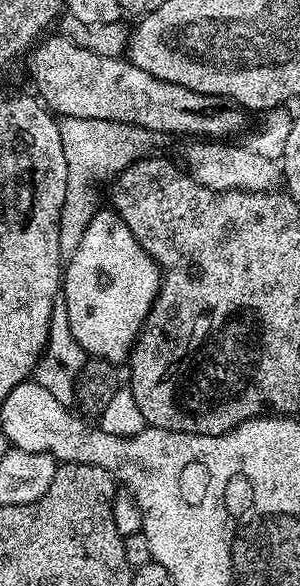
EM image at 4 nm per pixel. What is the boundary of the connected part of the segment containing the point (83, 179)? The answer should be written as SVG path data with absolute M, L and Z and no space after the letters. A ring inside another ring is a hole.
M64 117L59 121L59 130L61 147L65 147L67 168L67 190L65 203L61 207L59 242L64 258L68 258L73 255L73 251L77 251L77 243L81 243L81 235L85 235L85 227L89 227L89 219L93 219L93 215L97 212L95 189L91 184L94 181L106 182L133 162L140 161L142 157L152 156L160 150L157 148L165 141L165 137L164 134L145 127L105 119Z

